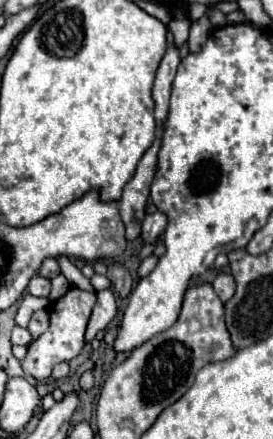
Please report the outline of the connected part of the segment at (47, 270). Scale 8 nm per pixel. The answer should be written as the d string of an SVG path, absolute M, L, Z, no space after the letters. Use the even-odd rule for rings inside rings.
M52 257L44 259L44 263L42 263L40 271L38 271L38 275L42 275L42 277L48 277L48 279L52 279L52 277L54 277L54 275L58 275L58 273L60 273L60 267L58 267L56 259L52 259Z

